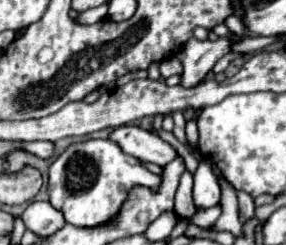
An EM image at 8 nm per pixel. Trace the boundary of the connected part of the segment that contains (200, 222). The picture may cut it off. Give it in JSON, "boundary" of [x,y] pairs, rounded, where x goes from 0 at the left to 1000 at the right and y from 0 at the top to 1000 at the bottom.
{"boundary":[[[769,833],[724,849],[699,853],[675,886],[671,902],[692,918],[692,927],[706,927],[706,935],[734,935],[748,910],[755,910],[759,894],[773,878],[773,841]]]}

